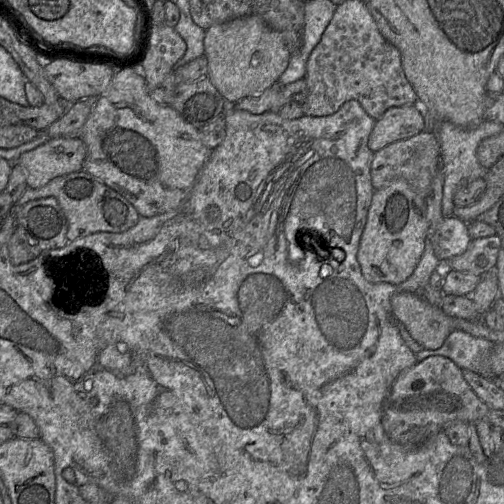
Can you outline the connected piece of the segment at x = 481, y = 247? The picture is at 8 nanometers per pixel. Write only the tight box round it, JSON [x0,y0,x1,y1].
[449,234,501,276]

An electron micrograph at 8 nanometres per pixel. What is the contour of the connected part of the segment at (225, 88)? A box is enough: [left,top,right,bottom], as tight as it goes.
[204,15,292,103]

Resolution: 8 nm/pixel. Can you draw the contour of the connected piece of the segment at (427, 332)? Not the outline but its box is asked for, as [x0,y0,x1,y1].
[391,292,455,350]

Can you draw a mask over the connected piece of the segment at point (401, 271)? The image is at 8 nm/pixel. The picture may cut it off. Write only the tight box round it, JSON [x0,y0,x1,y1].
[357,179,428,285]

